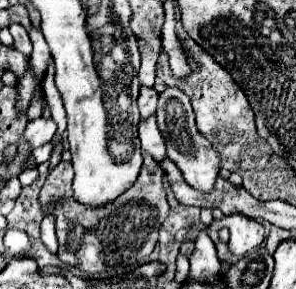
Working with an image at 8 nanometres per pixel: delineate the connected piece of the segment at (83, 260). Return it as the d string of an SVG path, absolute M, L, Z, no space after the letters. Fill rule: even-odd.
M143 153L143 167L139 173L137 183L125 191L115 203L109 203L109 207L81 207L73 199L73 167L69 161L61 161L47 177L43 189L41 189L41 205L47 209L47 213L55 213L57 217L57 239L59 239L59 251L57 257L69 265L77 267L85 273L129 273L135 267L141 265L141 261L153 251L157 243L157 233L161 229L161 223L169 215L169 203L163 189L165 173L159 167L157 161L149 153ZM63 197L63 205L55 205L55 199Z

